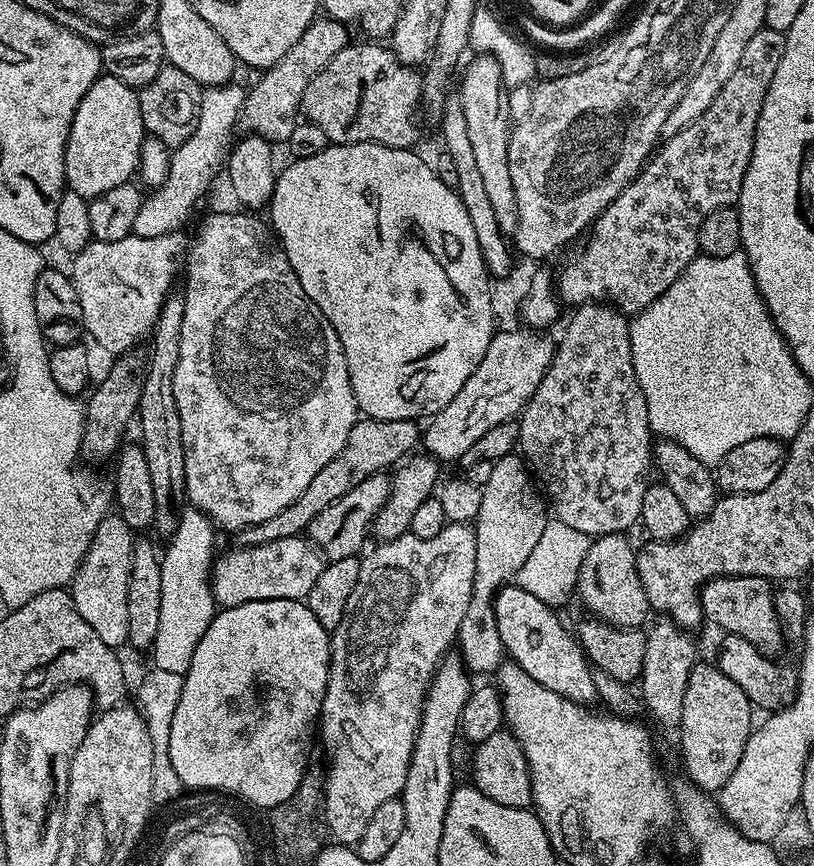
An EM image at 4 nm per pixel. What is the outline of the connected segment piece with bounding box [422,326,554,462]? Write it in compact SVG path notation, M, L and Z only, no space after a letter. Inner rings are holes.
M527 326L519 327L512 328L509 332L497 331L493 335L490 346L486 346L486 354L482 354L482 362L478 362L474 374L466 378L466 386L462 386L462 390L458 390L458 394L450 398L448 405L427 421L428 428L426 424L422 432L422 448L427 455L434 456L441 462L459 462L462 454L466 454L466 450L470 450L470 446L474 446L474 442L478 442L478 438L486 434L486 430L507 420L516 420L523 412L534 390L538 390L538 382L542 382L546 370L552 365L554 344L544 337L543 331Z

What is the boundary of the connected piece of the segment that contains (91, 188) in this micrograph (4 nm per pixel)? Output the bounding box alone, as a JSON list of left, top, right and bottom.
[64,74,146,201]

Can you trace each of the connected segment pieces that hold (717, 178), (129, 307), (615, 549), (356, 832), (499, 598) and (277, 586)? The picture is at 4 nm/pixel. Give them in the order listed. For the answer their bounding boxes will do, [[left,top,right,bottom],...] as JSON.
[[554,26,786,314],[70,210,358,534],[576,534,650,629],[318,523,476,846],[494,582,597,705],[210,535,326,608]]

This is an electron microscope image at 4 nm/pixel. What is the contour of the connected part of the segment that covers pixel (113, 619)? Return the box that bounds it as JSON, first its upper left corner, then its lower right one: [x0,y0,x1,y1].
[70,514,134,650]

